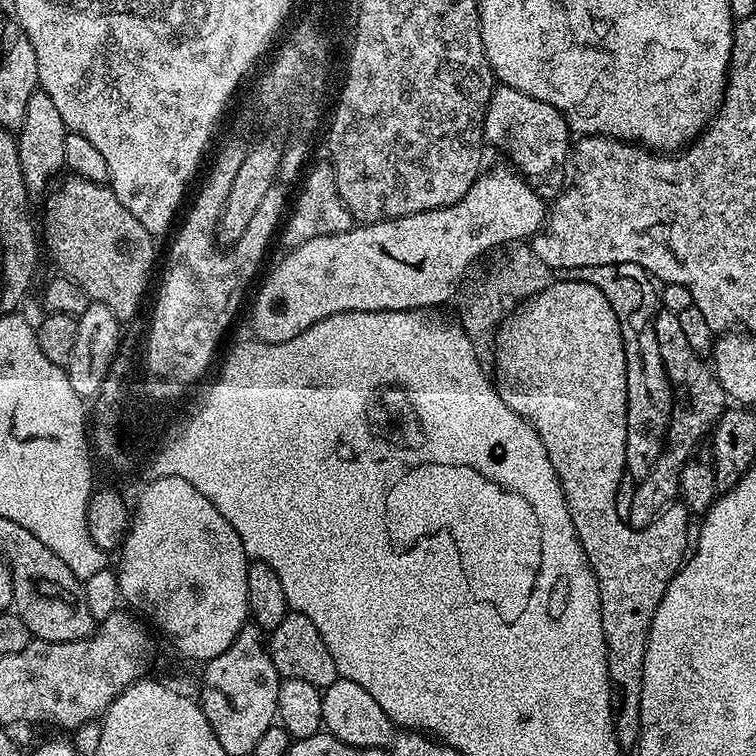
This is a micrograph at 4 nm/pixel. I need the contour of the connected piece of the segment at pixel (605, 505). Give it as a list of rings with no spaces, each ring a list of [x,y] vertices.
[[[570,279],[564,284],[556,284],[556,288],[544,292],[540,300],[532,300],[532,304],[520,308],[520,312],[504,324],[494,348],[494,383],[498,394],[502,402],[506,402],[514,414],[527,420],[538,438],[542,438],[542,446],[554,466],[554,474],[558,474],[564,500],[568,502],[570,522],[574,522],[578,542],[582,542],[582,550],[596,576],[608,651],[608,680],[614,693],[612,725],[621,749],[635,749],[640,739],[640,695],[650,626],[658,602],[662,602],[662,594],[666,594],[666,586],[676,576],[689,551],[690,512],[683,503],[673,502],[644,529],[632,529],[618,514],[616,495],[626,476],[626,354],[618,318],[598,286]]]

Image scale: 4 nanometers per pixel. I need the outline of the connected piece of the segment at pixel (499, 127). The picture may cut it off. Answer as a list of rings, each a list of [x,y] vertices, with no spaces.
[[[503,86],[493,87],[492,97],[488,103],[488,112],[484,115],[484,134],[489,145],[501,148],[509,156],[511,167],[523,176],[527,184],[534,188],[543,189],[544,176],[550,172],[550,164],[559,158],[560,152],[567,151],[570,144],[570,129],[566,118],[550,102],[536,100],[533,96],[527,96],[525,92],[519,92],[513,88]]]

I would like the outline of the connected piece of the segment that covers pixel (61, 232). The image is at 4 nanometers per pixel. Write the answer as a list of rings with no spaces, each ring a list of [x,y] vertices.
[[[75,174],[69,175],[56,190],[47,195],[42,220],[42,244],[47,257],[54,260],[63,275],[78,281],[91,301],[108,305],[122,322],[132,319],[148,288],[150,274],[156,258],[153,235],[142,226],[130,210],[122,204],[109,185],[94,183]]]

